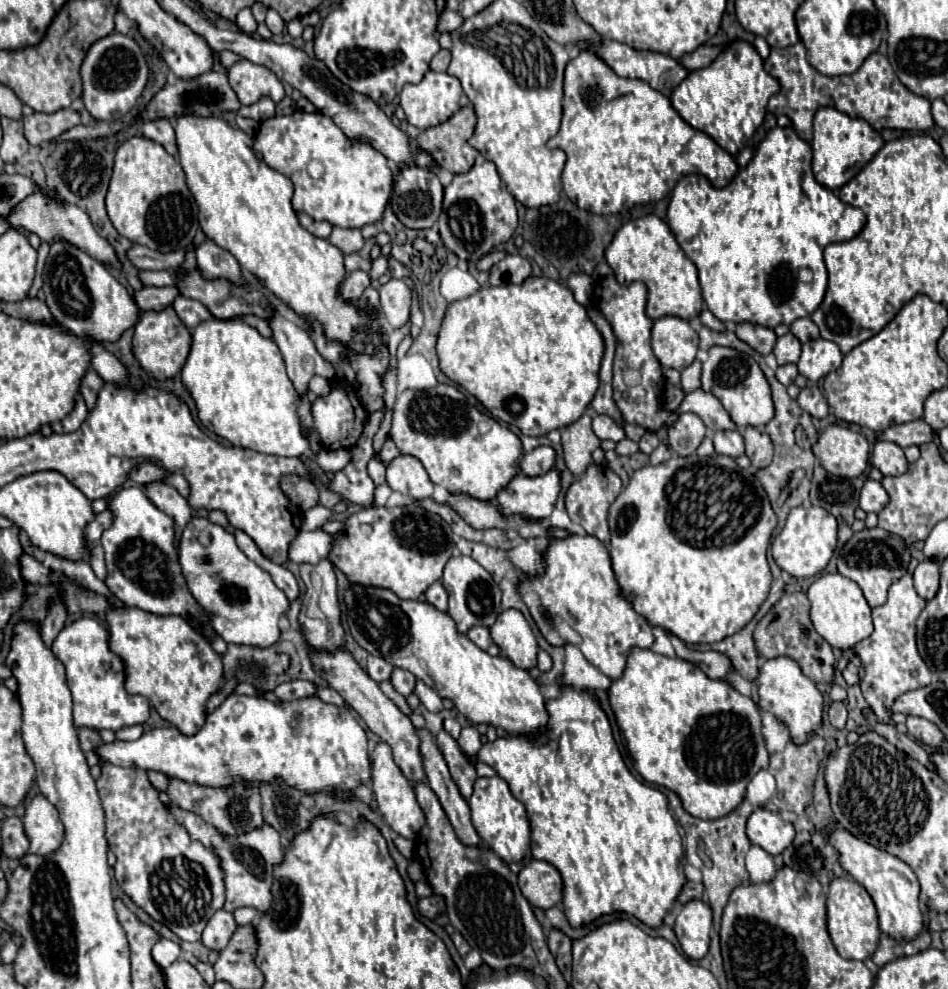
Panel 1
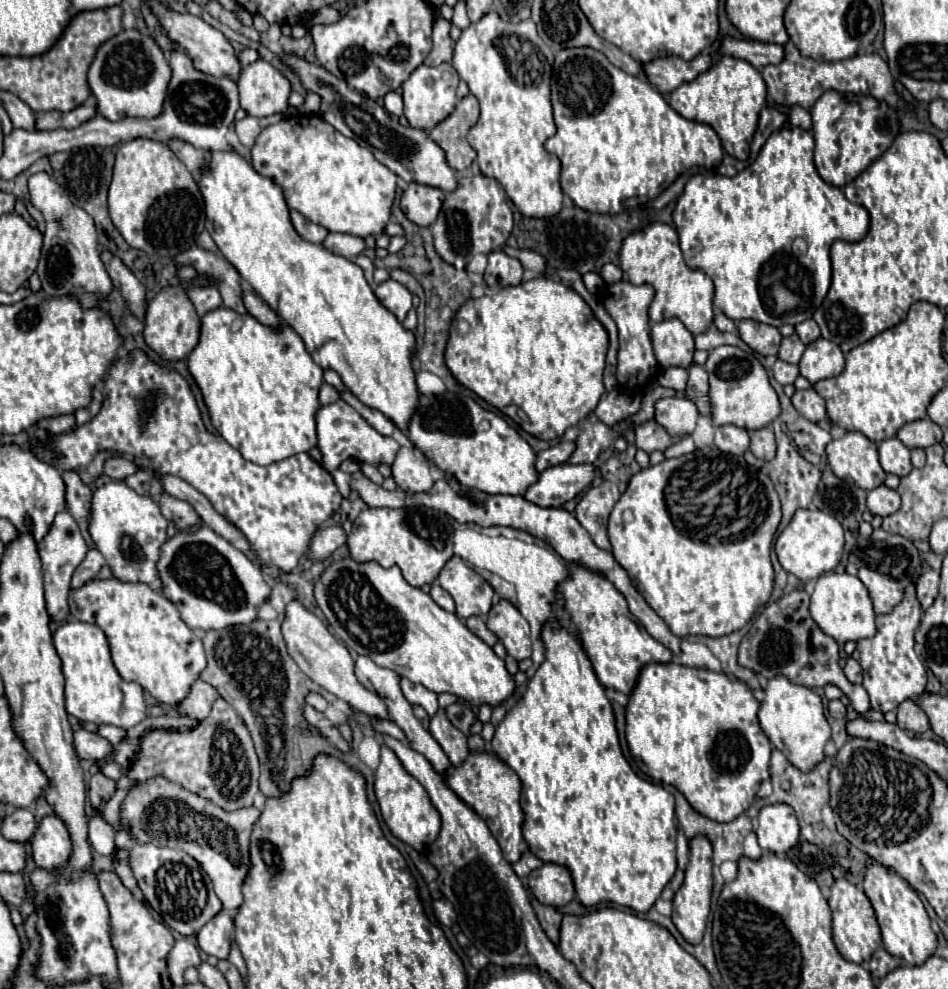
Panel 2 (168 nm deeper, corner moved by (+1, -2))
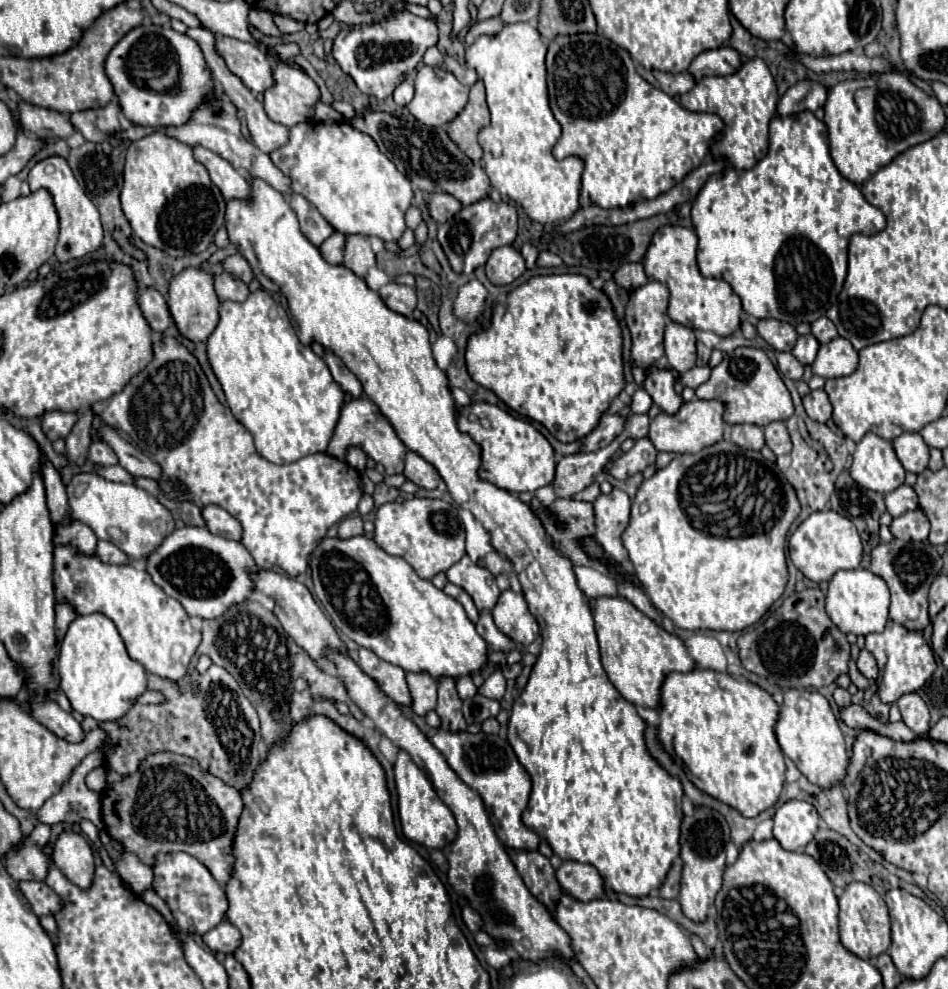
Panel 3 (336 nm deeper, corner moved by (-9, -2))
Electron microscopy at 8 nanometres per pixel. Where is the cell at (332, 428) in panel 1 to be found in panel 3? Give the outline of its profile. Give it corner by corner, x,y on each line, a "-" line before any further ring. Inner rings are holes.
354,398
348,404
344,404
336,432
334,432
334,438
328,446
328,454
336,456
336,458
344,458
348,446
360,446
370,458
374,458
376,462
380,462
386,468
386,474
400,474
404,470
406,446
400,442
394,428
382,416
378,406
368,398

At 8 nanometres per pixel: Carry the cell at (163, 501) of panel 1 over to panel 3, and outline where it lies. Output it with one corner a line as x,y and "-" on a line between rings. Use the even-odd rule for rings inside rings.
206,506
206,508
202,508
202,516
204,516
208,530
212,534
218,534
218,536
228,538
228,540
240,540
242,538
240,522
232,514
228,514
224,508

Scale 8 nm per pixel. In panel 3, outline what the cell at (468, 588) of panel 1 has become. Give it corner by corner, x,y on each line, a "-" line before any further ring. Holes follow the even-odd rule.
464,556
460,562
456,562
454,566
448,568
446,576
448,576
448,582
464,588
472,596
478,610
494,608
494,604
500,596
500,590
496,586
494,574
488,572
484,566
472,562
468,556

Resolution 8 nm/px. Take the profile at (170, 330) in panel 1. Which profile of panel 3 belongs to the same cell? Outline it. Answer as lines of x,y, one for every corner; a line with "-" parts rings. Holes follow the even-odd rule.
184,268
180,274
176,274
170,282
170,290
168,290
168,306
170,306
170,314
178,326
178,330
194,340
194,342
202,342
206,340
216,324
218,324
218,308
220,308
220,300
214,292
214,276
202,268

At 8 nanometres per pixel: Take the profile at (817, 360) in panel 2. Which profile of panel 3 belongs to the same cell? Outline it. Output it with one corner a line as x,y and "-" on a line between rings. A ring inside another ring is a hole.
840,336
828,344
822,344
812,364
814,374
822,378
848,376
856,368
858,368
858,352
846,338
840,338

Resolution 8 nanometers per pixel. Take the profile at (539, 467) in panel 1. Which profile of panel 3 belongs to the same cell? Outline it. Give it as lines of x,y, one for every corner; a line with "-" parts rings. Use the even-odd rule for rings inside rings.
604,414
598,428
586,436
586,442
582,444
582,452
592,452
602,446
608,446
618,434
622,434
622,426
626,424
626,418
620,414

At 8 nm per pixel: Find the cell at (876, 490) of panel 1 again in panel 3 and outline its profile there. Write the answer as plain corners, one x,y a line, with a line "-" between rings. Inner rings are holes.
902,484
894,492
886,494
886,508
894,518
902,516
908,510
916,510
918,508
918,496
916,496
914,488

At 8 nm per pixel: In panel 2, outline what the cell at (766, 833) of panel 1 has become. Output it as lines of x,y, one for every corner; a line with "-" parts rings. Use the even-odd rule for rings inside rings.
788,804
764,806
758,814
758,844
764,852
784,856
798,842
798,818

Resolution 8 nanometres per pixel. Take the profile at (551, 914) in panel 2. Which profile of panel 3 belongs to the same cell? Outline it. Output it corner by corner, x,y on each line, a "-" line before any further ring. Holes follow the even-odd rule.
506,848
506,850
508,850
508,854
510,854
510,860
514,862
518,874
520,874
522,880
526,882
528,890
530,890
550,912
554,912
554,906
556,906
556,902
558,902
558,898
560,898
562,888
560,888
560,884
558,884
558,880
556,880
556,876
554,876
554,868
552,868
550,860
548,860
546,856
542,856
538,850
510,850
510,848

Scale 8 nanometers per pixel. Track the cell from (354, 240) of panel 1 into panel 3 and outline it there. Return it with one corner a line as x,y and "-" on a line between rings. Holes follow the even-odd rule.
334,232
330,238
326,238
326,242
322,242
320,246
320,254
326,262
330,264
342,264
344,262
344,234
342,232

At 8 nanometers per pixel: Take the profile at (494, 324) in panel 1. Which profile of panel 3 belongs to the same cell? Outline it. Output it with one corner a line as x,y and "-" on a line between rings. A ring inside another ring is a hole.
582,274
534,276
526,284
518,286
516,290
512,290
512,294
508,294
508,298
506,298
504,304
496,304
494,306
494,314
492,314
490,326
484,328
482,332
470,336
468,348
466,348
466,366
468,366
468,372
470,372
470,376
472,376
474,382
478,382
484,388
492,390
506,406
510,406
520,416
526,416
526,418
532,418
532,420
544,424
550,430
550,434
554,438
558,438
560,442
574,442
574,440
586,438
586,434
590,434
598,426
602,414
610,408
612,400
626,386
626,380
624,380
624,362
622,362
622,330
620,330
618,318
614,314
614,308
610,304
610,298
602,290
594,288
590,284
590,280
586,276
582,276

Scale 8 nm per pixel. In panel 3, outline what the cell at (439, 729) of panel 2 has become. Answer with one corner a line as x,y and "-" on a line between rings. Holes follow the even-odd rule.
438,678
438,706
436,714
442,718
444,730
466,730
466,720
462,716
462,700
456,692
454,678

